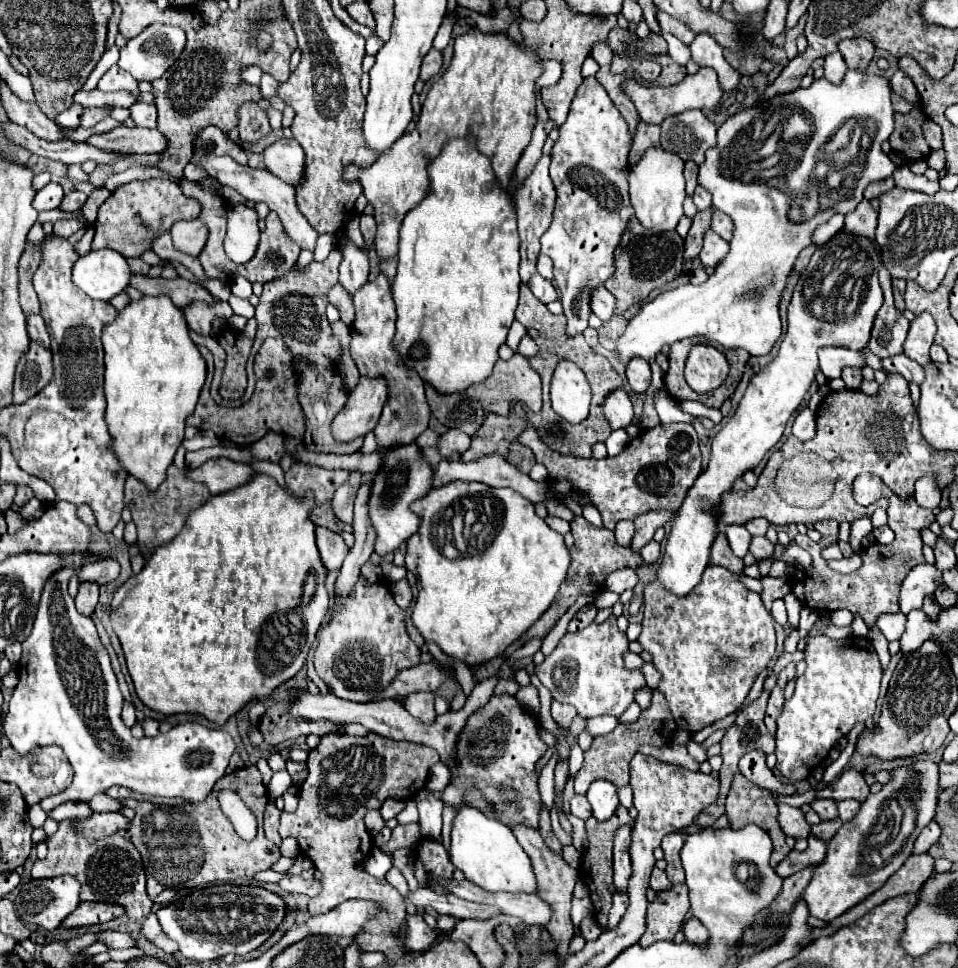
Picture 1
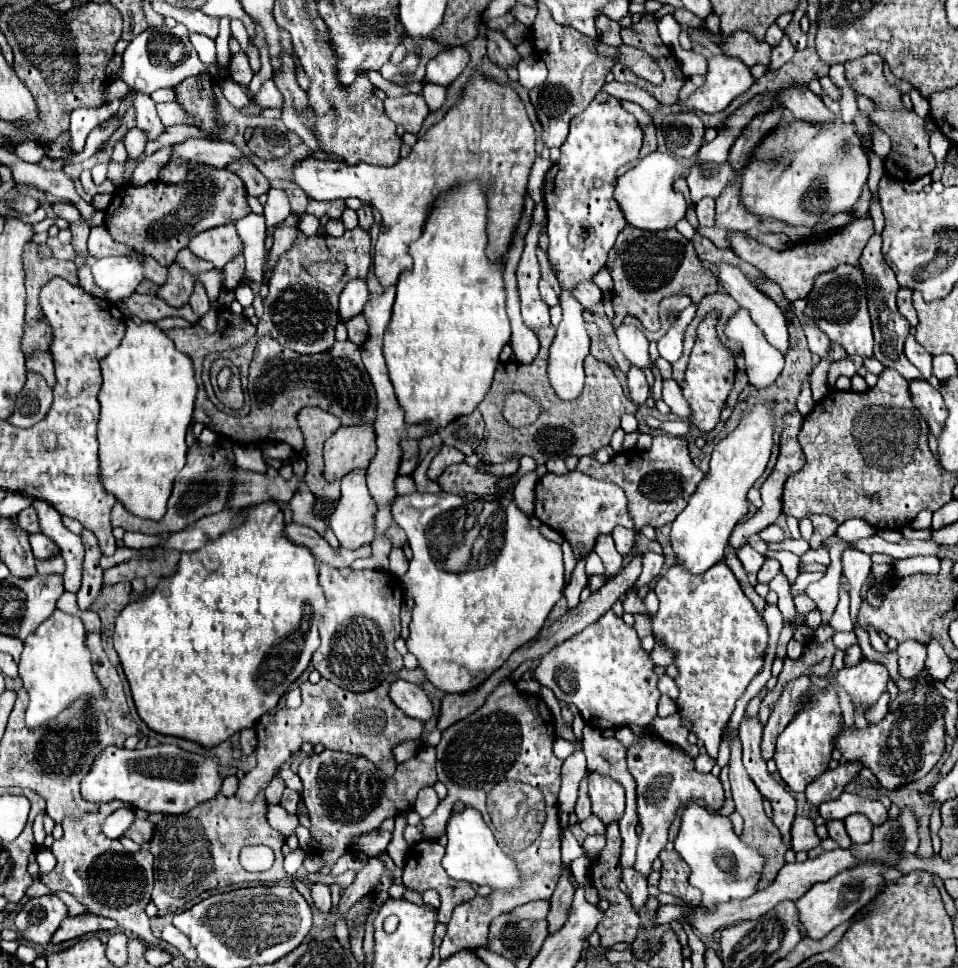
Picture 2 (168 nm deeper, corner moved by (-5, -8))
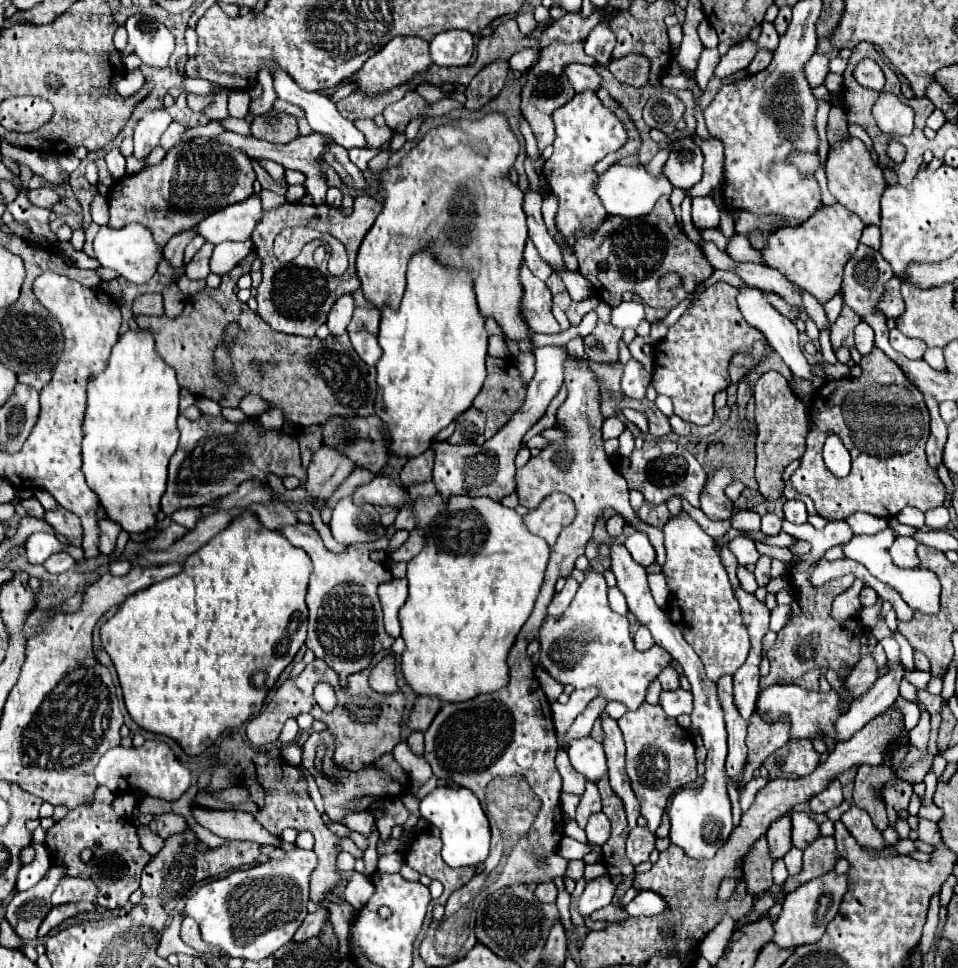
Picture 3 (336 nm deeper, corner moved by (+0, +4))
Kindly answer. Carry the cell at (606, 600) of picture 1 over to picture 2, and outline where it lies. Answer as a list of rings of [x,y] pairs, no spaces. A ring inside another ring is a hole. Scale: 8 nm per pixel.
[[[645,551],[641,557],[643,557],[643,571],[641,571],[641,575],[639,575],[634,589],[639,589],[643,585],[651,583],[661,573],[661,567],[663,567],[663,555],[661,553]]]

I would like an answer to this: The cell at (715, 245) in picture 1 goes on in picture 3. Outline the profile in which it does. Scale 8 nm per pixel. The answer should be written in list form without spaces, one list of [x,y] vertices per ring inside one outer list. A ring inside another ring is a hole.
[[[752,285],[740,287],[740,293],[738,293],[738,307],[740,307],[742,317],[744,317],[752,327],[756,327],[756,329],[764,335],[764,339],[766,339],[766,341],[770,343],[770,347],[784,359],[784,363],[790,367],[790,371],[792,371],[794,375],[812,381],[812,383],[814,383],[814,391],[824,383],[820,377],[814,377],[814,375],[810,373],[810,365],[808,365],[808,361],[804,359],[804,355],[802,355],[802,351],[800,351],[800,347],[798,347],[798,329],[794,327],[794,323],[792,323],[788,317],[784,317],[782,313],[778,313],[776,307],[768,301],[768,291],[760,291],[758,287],[752,287]]]

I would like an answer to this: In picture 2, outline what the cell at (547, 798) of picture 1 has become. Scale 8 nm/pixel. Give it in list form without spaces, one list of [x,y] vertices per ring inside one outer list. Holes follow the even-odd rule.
[[[568,828],[561,830],[561,861],[570,870],[571,862],[584,855],[582,846],[579,845],[573,833]]]

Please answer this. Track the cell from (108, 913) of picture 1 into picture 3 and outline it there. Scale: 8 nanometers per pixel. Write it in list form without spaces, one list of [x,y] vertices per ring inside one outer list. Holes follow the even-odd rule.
[[[74,903],[52,907],[50,915],[46,915],[46,919],[42,921],[42,927],[40,927],[40,931],[38,931],[38,937],[44,937],[50,929],[58,927],[60,923],[64,923],[64,921],[66,921],[66,919],[70,919],[70,917],[74,917],[76,913],[80,913],[80,909],[78,909]]]

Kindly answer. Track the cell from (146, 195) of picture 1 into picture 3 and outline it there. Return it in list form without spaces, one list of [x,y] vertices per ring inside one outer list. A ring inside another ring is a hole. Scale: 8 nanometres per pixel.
[[[198,137],[172,147],[160,165],[116,179],[108,193],[108,227],[122,229],[128,223],[140,223],[148,227],[154,241],[164,247],[170,237],[196,227],[206,215],[248,199],[254,181],[256,173],[242,151],[230,151],[212,139]]]

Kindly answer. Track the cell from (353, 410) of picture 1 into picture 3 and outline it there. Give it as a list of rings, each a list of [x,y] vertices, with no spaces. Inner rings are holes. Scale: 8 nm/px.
[[[322,443],[320,449],[312,455],[308,467],[308,479],[304,487],[310,491],[310,497],[322,499],[330,497],[334,489],[354,471],[354,461],[348,459],[338,449]]]

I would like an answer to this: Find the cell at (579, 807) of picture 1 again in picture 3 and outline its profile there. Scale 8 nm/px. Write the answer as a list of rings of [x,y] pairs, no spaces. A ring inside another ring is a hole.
[[[592,813],[584,831],[586,831],[590,843],[602,845],[602,843],[606,843],[606,839],[610,835],[610,821],[604,813]]]

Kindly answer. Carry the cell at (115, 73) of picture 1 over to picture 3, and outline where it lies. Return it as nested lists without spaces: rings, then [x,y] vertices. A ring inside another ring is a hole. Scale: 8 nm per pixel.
[[[164,107],[150,109],[134,127],[134,155],[146,157],[158,145],[162,133],[172,123],[170,113]]]

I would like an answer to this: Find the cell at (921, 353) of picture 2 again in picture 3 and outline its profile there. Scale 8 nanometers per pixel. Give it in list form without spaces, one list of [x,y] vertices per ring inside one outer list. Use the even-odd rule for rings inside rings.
[[[892,329],[892,331],[890,331],[890,345],[892,345],[898,353],[902,353],[902,355],[906,355],[906,357],[910,357],[910,359],[922,359],[922,355],[924,355],[924,351],[926,351],[926,343],[924,343],[924,341],[920,341],[920,339],[910,339],[910,337],[902,335],[898,329]]]

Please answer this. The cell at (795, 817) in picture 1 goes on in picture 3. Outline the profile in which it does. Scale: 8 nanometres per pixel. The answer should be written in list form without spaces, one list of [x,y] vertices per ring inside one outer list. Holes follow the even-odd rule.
[[[792,811],[792,843],[796,849],[804,849],[810,845],[810,841],[814,841],[820,835],[818,823],[808,815],[808,813],[800,813],[800,811]]]

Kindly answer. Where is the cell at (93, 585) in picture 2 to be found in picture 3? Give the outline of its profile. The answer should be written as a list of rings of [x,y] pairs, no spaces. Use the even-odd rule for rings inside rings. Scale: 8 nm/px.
[[[60,507],[58,511],[48,511],[44,519],[46,519],[48,525],[52,525],[52,529],[58,535],[66,537],[70,547],[82,545],[82,525],[80,525],[80,519],[74,513]]]

